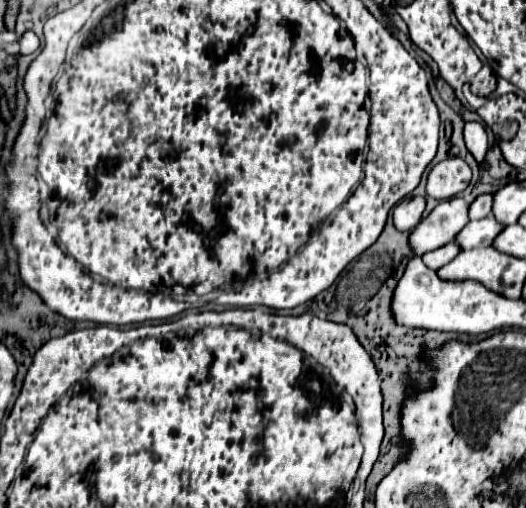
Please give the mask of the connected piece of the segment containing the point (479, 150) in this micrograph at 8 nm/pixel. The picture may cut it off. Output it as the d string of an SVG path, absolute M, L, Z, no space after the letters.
M465 123L465 143L467 143L467 149L469 153L475 157L475 161L481 165L485 161L485 155L487 155L487 149L489 149L489 139L487 139L487 133L483 129L481 123Z

